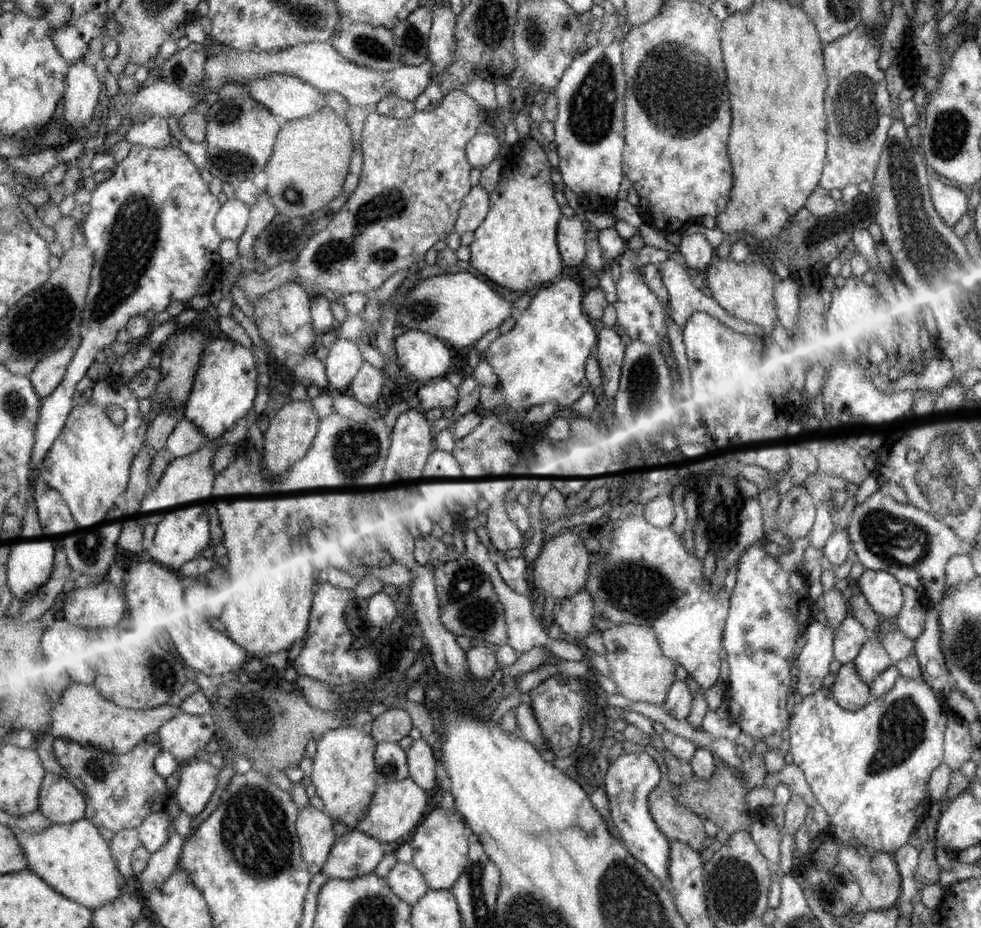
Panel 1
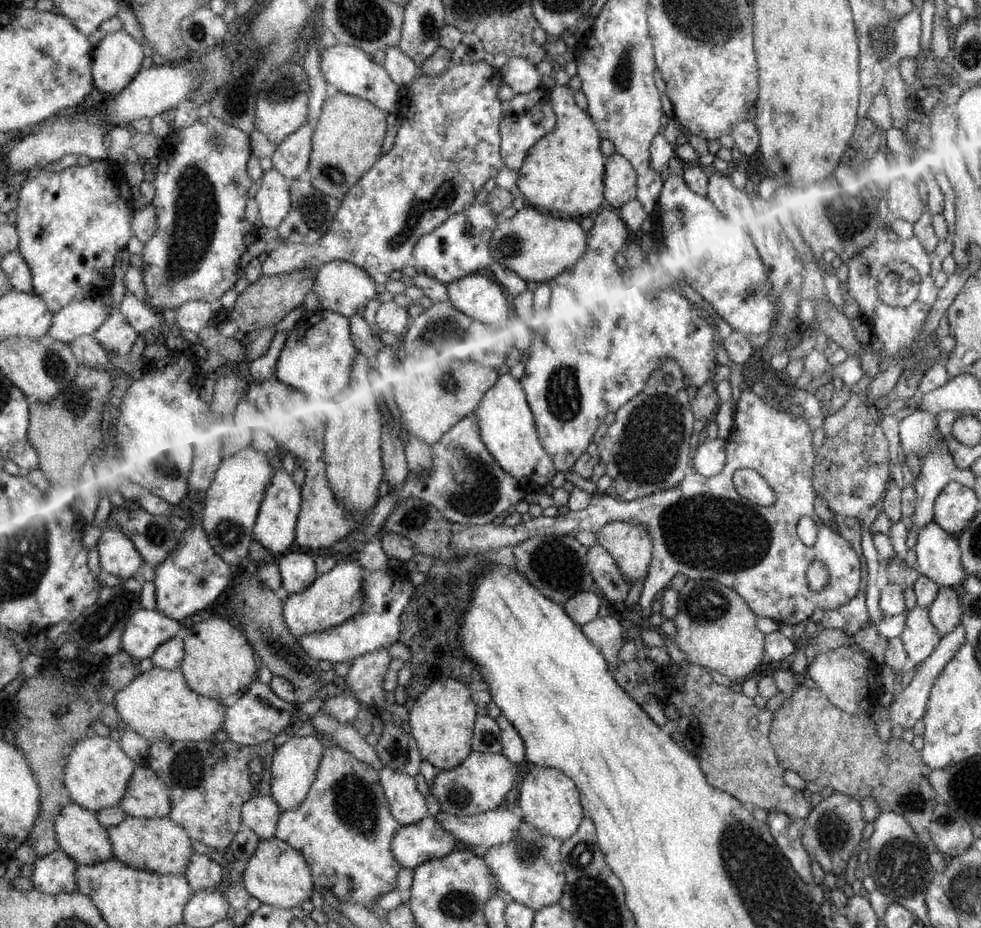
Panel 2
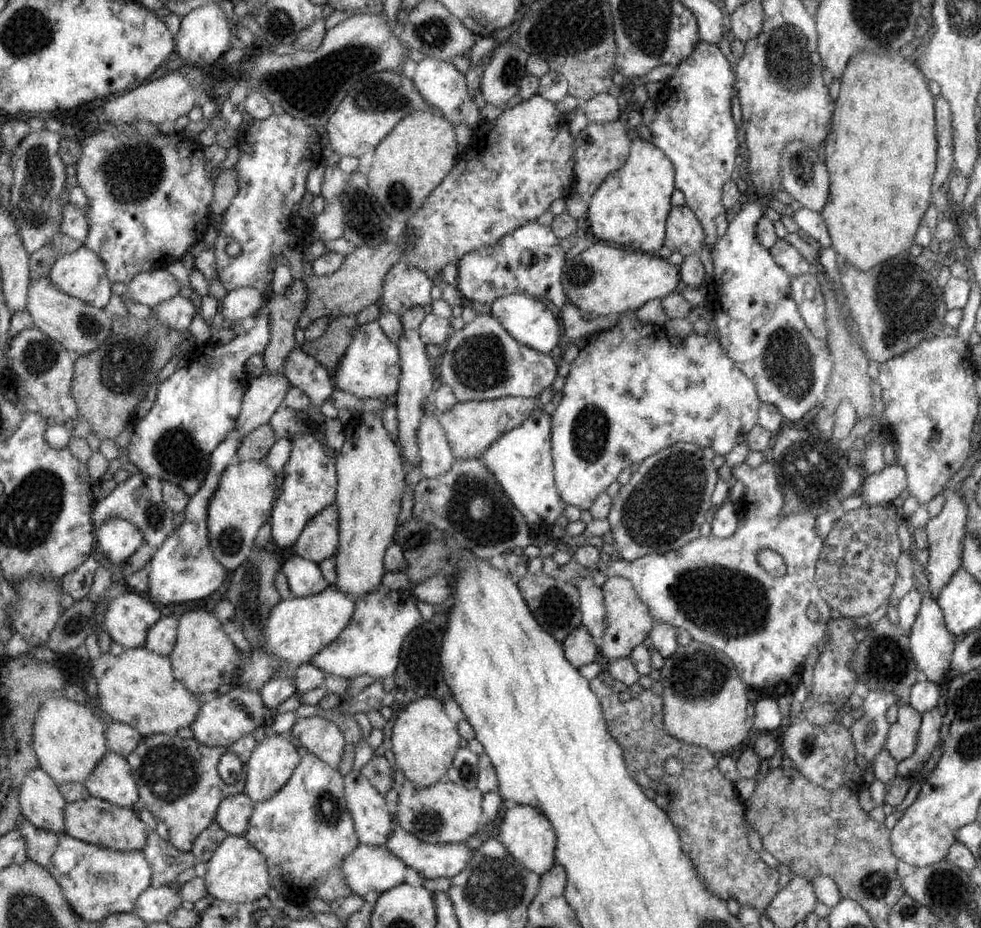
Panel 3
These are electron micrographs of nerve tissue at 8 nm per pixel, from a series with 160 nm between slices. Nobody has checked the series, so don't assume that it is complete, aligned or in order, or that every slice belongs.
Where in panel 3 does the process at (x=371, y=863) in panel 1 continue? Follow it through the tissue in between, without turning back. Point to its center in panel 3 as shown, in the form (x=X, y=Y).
(x=370, y=869)

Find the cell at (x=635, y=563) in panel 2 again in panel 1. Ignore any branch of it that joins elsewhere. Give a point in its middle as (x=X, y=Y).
(x=560, y=572)

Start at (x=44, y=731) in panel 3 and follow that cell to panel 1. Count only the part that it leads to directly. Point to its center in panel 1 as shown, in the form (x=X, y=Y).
(x=12, y=780)

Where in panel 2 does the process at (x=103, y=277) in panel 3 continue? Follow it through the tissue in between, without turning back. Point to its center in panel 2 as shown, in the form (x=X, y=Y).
(x=19, y=314)

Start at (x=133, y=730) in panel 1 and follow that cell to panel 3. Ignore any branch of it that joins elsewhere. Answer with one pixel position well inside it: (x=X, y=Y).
(x=139, y=689)

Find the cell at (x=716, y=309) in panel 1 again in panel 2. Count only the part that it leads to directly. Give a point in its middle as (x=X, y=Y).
(x=735, y=204)

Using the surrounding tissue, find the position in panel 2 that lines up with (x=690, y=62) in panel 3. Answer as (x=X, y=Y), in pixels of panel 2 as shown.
(x=604, y=10)

